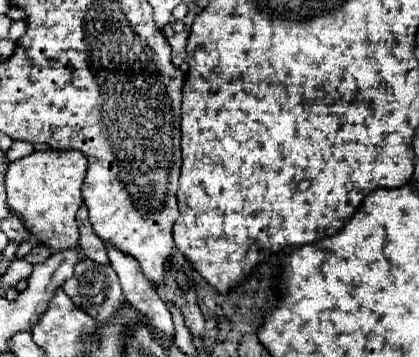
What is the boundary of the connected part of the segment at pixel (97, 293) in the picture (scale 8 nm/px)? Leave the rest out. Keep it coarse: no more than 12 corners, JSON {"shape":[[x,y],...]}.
{"shape":[[89,258],[63,292],[99,324],[123,300],[115,270]]}

